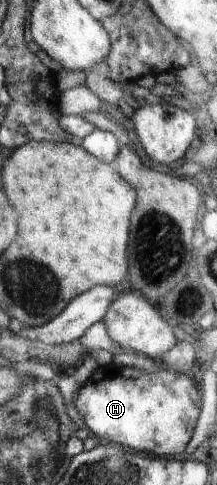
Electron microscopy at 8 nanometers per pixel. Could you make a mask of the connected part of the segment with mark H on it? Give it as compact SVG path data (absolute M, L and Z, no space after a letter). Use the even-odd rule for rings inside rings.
M98 366L76 390L73 406L84 418L87 430L100 441L121 445L131 451L151 452L155 456L182 458L185 457L186 446L191 440L198 416L201 412L200 390L193 380L184 373L177 373L167 368L149 373L135 367L100 367Z

